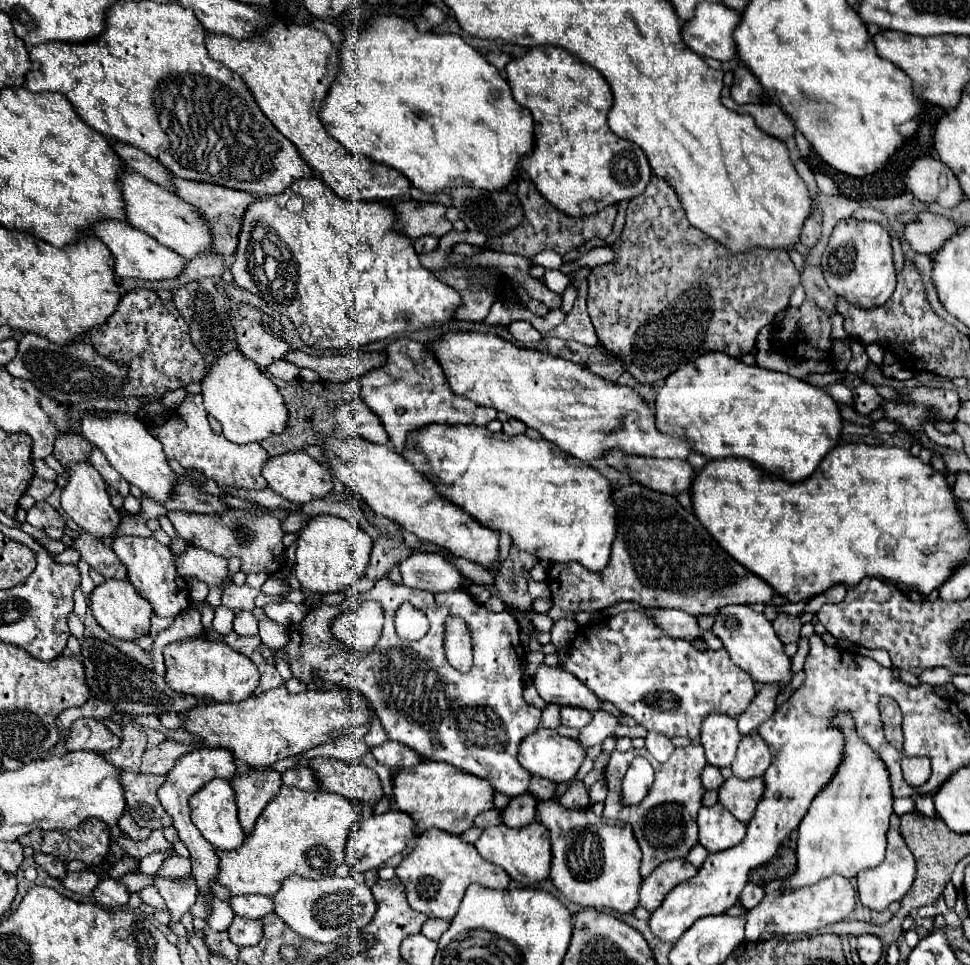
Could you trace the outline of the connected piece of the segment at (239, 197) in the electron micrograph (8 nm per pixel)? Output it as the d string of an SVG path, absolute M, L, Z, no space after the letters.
M173 178L173 184L177 188L177 194L183 200L193 204L201 212L201 216L207 216L207 220L211 220L211 226L215 228L215 248L213 248L213 252L215 254L235 254L241 224L243 224L243 214L245 214L249 204L257 202L257 196L241 192L241 190L223 188L223 186L217 186L217 184L193 182L193 180L183 180L183 178Z

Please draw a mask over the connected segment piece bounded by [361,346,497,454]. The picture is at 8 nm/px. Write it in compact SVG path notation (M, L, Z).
M423 346L423 366L411 372L403 372L399 364L393 364L389 358L385 366L379 370L371 370L361 378L361 396L365 404L381 418L389 440L395 446L395 452L405 450L407 436L415 430L421 430L429 424L447 424L447 426L459 426L459 424L475 424L485 426L487 422L497 418L497 410L479 406L451 390L443 376L443 368L435 360L435 356Z

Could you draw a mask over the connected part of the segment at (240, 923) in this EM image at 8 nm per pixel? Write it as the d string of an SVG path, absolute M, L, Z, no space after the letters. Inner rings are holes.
M235 916L231 926L227 928L227 934L231 942L237 946L255 946L259 944L263 936L263 924L261 920L249 920L249 918Z

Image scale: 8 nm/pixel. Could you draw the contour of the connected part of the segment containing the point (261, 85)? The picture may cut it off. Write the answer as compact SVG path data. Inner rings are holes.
M277 22L273 28L255 34L251 40L233 40L229 36L207 34L207 50L211 58L225 64L247 82L263 114L281 134L291 138L305 162L311 164L315 174L339 198L351 202L389 202L409 192L411 184L401 172L361 154L349 152L325 130L319 118L319 106L327 98L327 92L341 68L339 50L323 32L311 26Z

